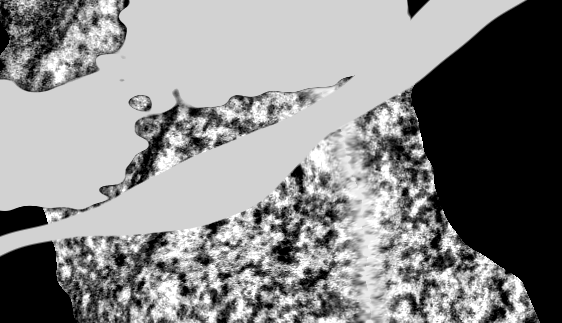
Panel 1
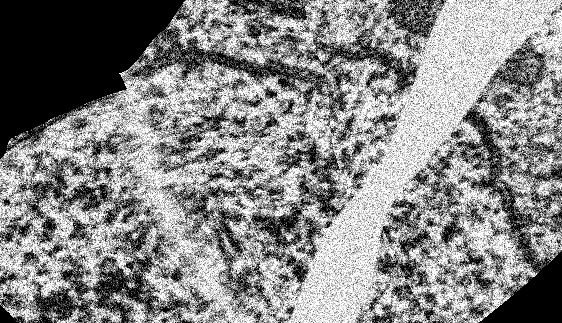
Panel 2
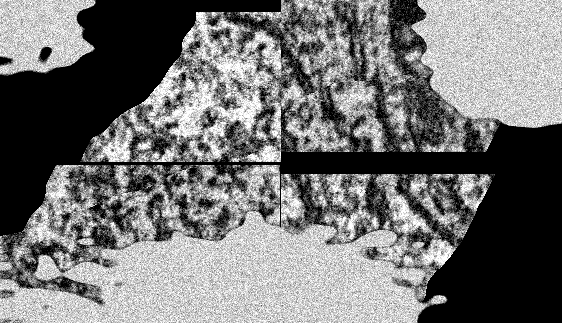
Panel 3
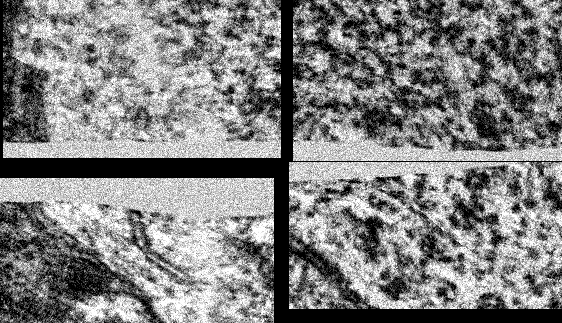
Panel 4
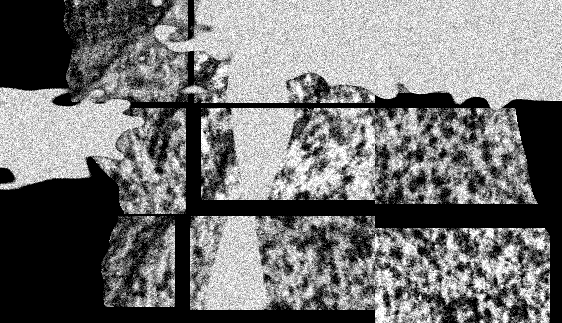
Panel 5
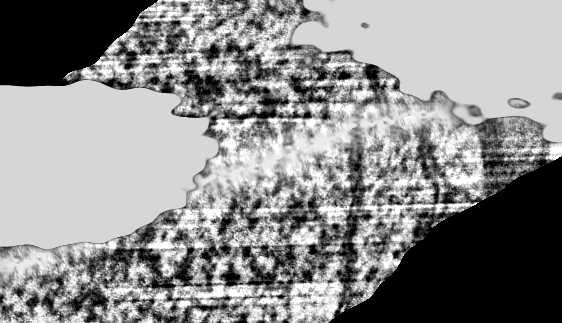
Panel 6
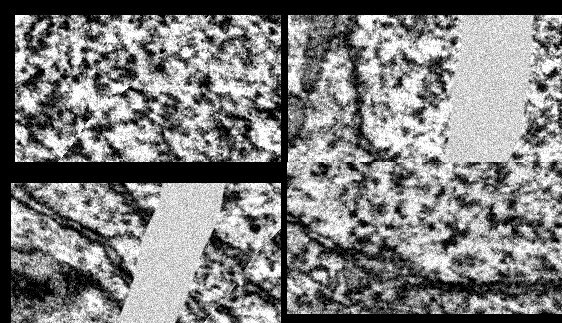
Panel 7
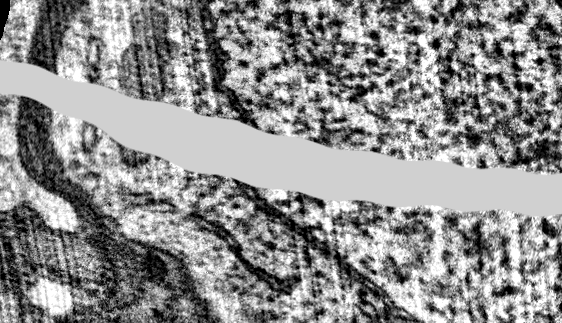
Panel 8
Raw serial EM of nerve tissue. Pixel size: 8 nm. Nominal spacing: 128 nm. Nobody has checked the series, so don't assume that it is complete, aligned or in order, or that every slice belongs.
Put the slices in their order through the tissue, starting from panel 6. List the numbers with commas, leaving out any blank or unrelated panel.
6, 2, 5, 1, 8, 7, 3, 4

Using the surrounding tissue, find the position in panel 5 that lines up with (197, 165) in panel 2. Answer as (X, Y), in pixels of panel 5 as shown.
(320, 255)

